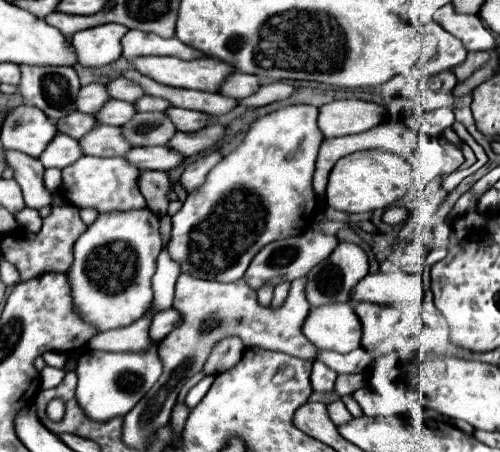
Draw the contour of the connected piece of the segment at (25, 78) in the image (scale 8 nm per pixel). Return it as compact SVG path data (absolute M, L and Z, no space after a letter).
M20 64L20 84L18 84L18 92L24 96L24 100L28 104L34 104L36 108L40 108L50 120L58 120L62 116L68 116L70 112L74 112L74 96L78 94L80 82L78 82L78 74L74 72L74 68L70 66L28 66L28 64Z

